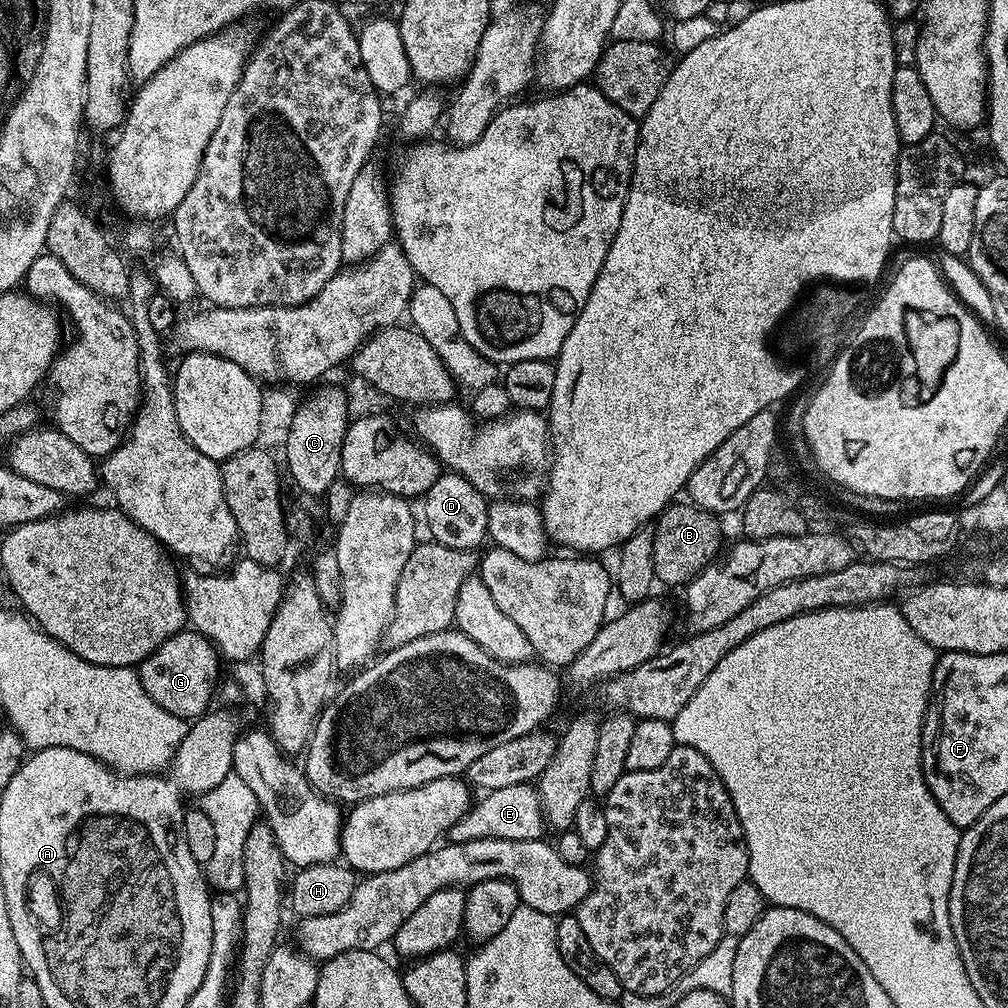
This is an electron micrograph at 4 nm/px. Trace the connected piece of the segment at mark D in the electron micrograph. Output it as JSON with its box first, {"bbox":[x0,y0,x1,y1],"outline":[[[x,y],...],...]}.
{"bbox":[422,471,489,550],"outline":[[[445,471],[422,497],[422,520],[428,523],[427,535],[442,546],[454,546],[454,550],[479,549],[479,544],[488,540],[489,503],[489,497],[482,495],[466,478]]]}

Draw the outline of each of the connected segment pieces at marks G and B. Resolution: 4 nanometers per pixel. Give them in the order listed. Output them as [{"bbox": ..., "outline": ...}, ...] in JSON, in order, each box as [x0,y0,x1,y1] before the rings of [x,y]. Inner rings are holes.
[{"bbox":[138,630,221,722],"outline":[[[185,630],[166,638],[158,650],[154,650],[138,665],[138,671],[142,690],[146,690],[146,694],[150,694],[150,698],[162,706],[162,710],[182,721],[192,722],[213,707],[212,699],[216,692],[218,696],[218,685],[221,683],[220,664],[220,653],[201,632]]]},{"bbox":[654,502,720,586],"outline":[[[673,502],[660,513],[654,527],[654,574],[664,584],[683,586],[717,559],[720,548],[720,524],[717,513],[697,508],[691,502]]]}]

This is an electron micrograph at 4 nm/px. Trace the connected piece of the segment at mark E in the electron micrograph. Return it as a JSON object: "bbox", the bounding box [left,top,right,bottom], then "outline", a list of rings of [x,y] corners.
{"bbox":[446,783,545,843],"outline":[[[531,783],[515,784],[514,786],[502,786],[502,790],[481,795],[468,809],[466,815],[447,832],[446,836],[451,843],[470,842],[478,838],[510,838],[511,840],[538,840],[545,835],[544,811],[540,805],[540,793]]]}

